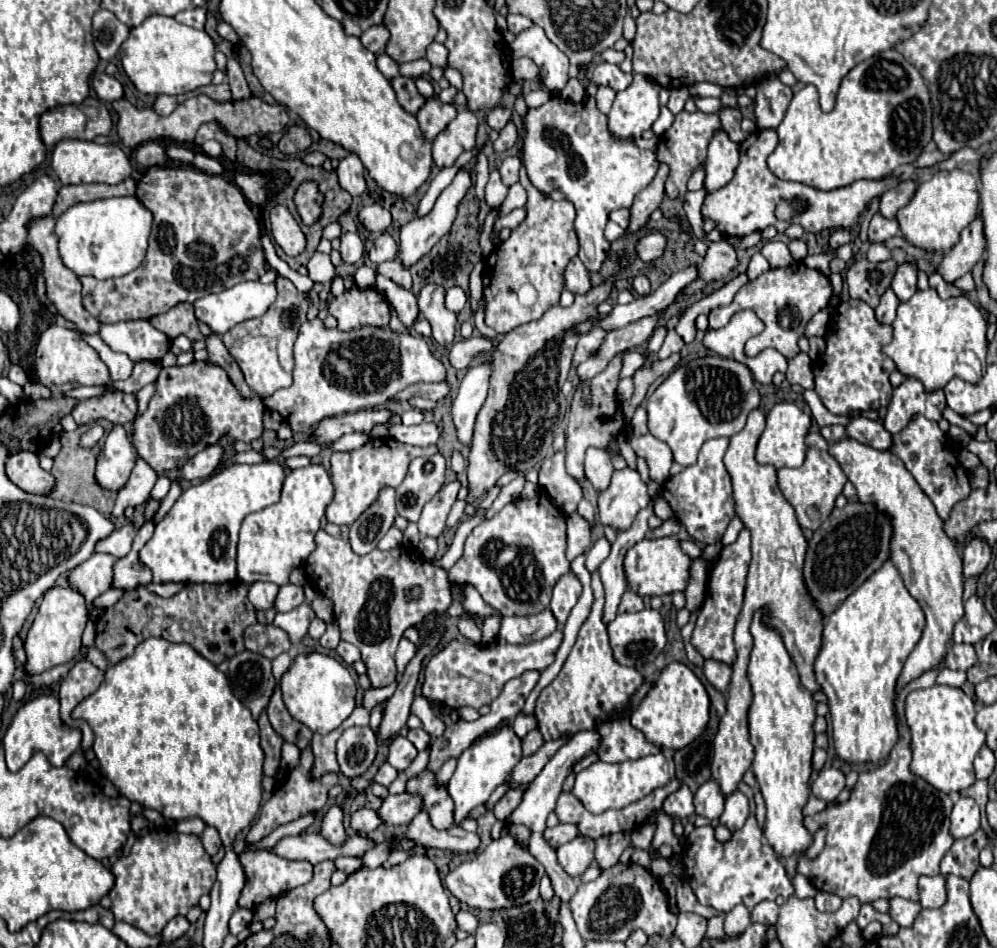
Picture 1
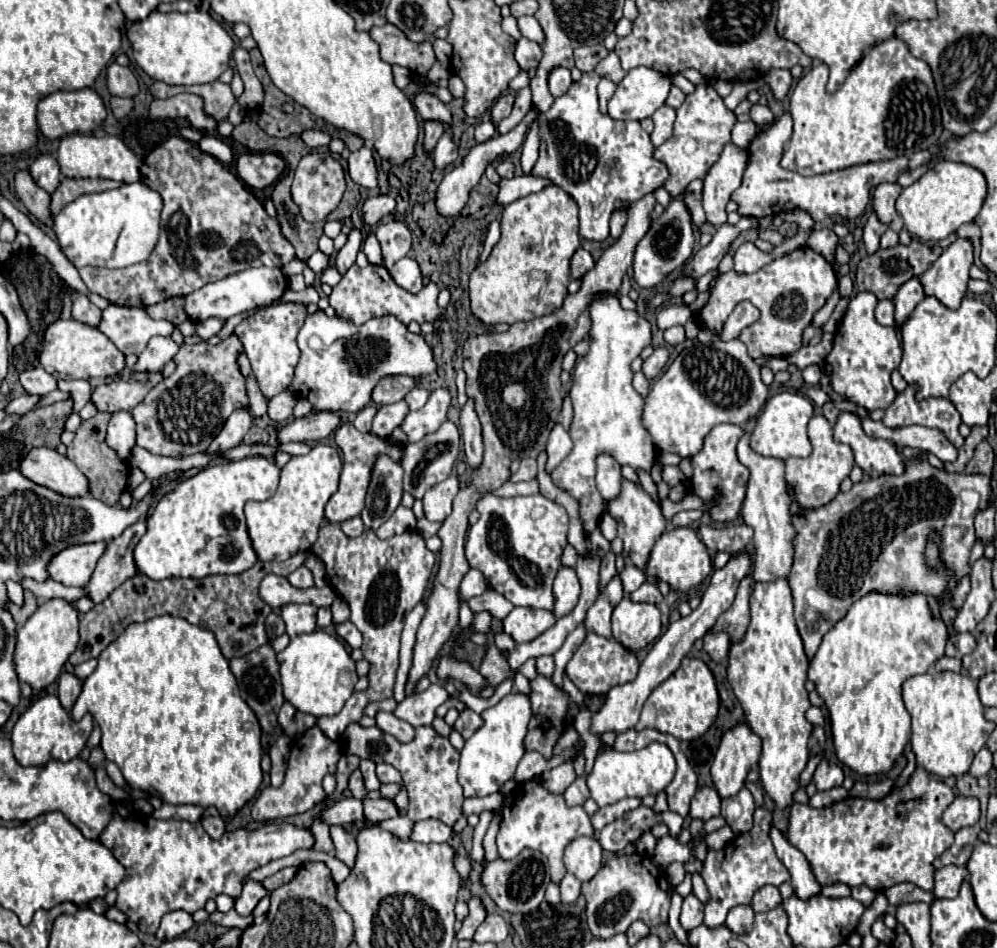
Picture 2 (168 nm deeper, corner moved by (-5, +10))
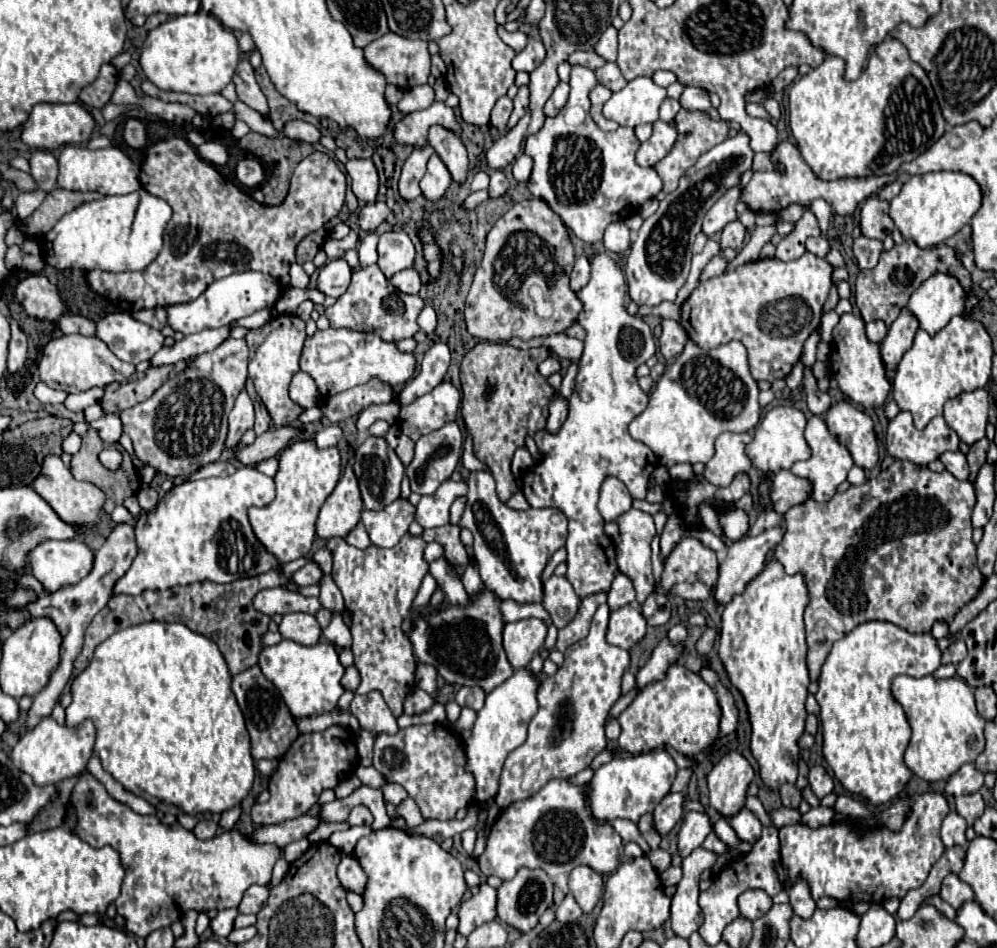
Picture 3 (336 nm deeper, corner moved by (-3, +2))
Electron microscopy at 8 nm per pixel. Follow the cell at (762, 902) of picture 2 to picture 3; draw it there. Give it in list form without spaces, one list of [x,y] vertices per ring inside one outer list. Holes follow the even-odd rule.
[[[751,889],[747,893],[743,893],[739,897],[739,909],[741,909],[741,915],[747,917],[749,921],[755,921],[759,919],[761,915],[765,915],[769,909],[773,907],[773,899],[763,893],[761,889]]]

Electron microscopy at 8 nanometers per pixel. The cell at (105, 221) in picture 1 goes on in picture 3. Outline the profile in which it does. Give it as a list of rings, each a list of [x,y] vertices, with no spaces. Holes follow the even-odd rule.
[[[145,189],[131,195],[115,195],[83,203],[63,215],[43,237],[43,259],[55,269],[101,269],[111,273],[143,271],[163,247],[163,231],[171,213],[171,207],[163,199]]]

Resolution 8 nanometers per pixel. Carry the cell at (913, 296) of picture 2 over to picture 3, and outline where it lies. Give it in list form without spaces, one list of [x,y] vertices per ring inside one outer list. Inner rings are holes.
[[[907,307],[901,309],[899,317],[889,327],[887,337],[881,341],[881,357],[887,367],[897,367],[903,353],[911,347],[911,341],[919,329],[919,321],[909,313]]]

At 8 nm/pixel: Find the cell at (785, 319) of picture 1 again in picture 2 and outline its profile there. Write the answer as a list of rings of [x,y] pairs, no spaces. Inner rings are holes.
[[[799,247],[751,275],[737,271],[721,273],[711,289],[709,301],[697,311],[695,319],[701,327],[709,329],[715,335],[721,335],[721,329],[735,305],[739,305],[741,301],[751,301],[761,311],[761,317],[739,333],[739,339],[747,345],[749,355],[753,359],[787,357],[801,347],[803,329],[811,323],[813,315],[825,305],[835,289],[837,277],[831,265],[811,247]]]

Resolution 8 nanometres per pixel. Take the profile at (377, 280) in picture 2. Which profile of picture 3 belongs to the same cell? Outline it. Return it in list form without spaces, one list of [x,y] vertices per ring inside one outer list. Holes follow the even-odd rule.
[[[369,265],[357,273],[353,273],[349,289],[337,299],[333,307],[325,309],[325,317],[331,327],[345,327],[353,331],[373,331],[385,341],[401,341],[405,337],[413,337],[419,331],[417,317],[423,311],[425,301],[419,295],[399,293],[391,285],[391,281],[381,273],[377,265]]]

